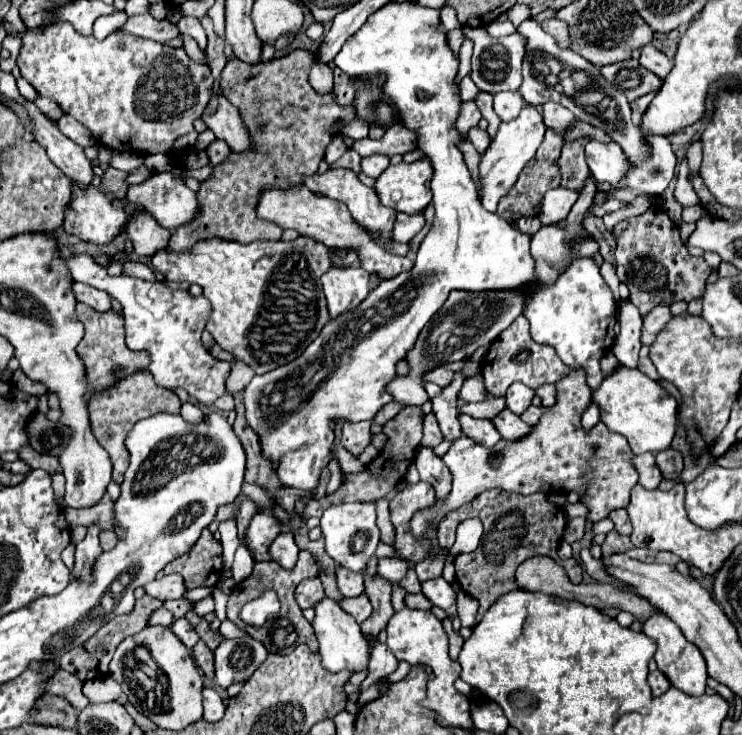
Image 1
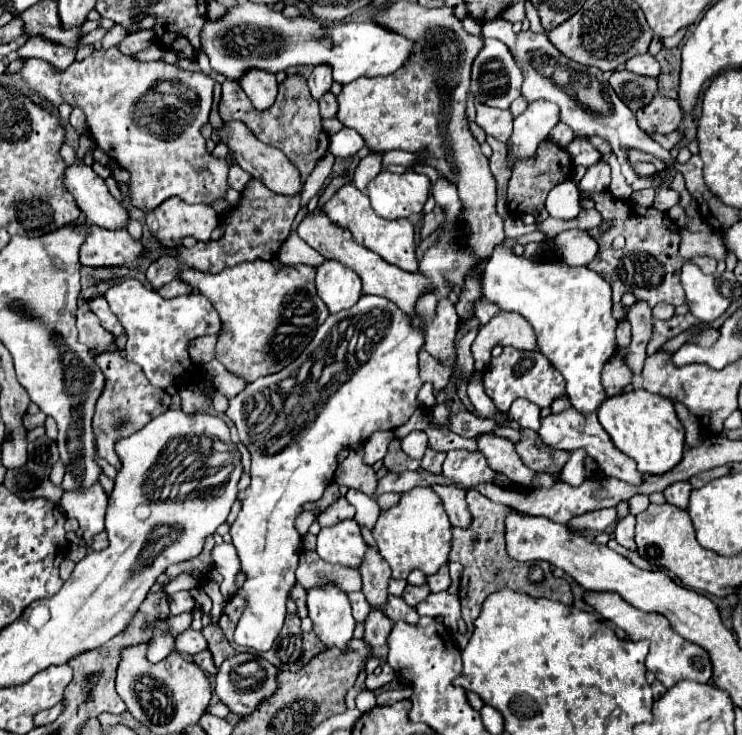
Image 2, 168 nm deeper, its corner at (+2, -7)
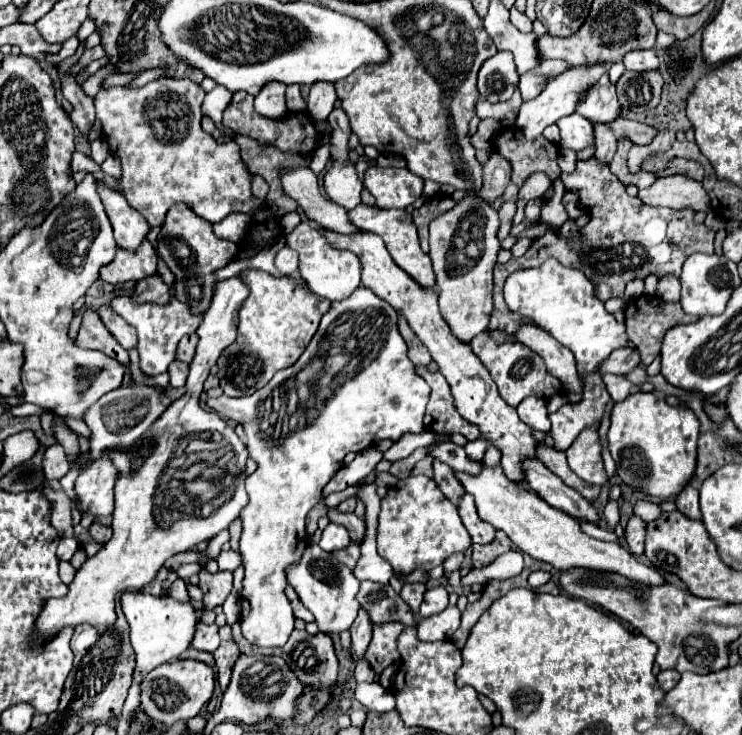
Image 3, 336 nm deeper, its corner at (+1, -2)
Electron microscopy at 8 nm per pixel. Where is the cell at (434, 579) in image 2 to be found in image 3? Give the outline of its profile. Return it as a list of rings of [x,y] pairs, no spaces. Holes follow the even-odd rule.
[[[463,552],[463,554],[453,554],[453,556],[449,556],[449,558],[443,562],[443,566],[445,566],[445,578],[447,578],[453,570],[459,570],[459,568],[461,568],[463,558],[465,558],[465,552]]]

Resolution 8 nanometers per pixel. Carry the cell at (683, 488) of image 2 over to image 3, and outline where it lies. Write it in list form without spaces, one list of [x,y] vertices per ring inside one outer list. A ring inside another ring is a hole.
[[[687,486],[677,498],[675,498],[677,510],[685,514],[691,520],[701,520],[701,510],[699,510],[699,492],[695,486]]]

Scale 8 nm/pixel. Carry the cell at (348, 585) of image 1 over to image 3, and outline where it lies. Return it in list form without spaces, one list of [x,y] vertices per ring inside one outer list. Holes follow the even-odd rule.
[[[359,610],[359,616],[351,626],[351,660],[353,662],[357,662],[365,656],[365,650],[371,642],[371,630],[373,630],[373,626],[369,622],[367,612]]]

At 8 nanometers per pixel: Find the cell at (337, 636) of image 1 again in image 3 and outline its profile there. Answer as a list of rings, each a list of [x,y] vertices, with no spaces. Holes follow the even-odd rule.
[[[309,544],[301,560],[289,566],[289,570],[285,572],[287,572],[287,582],[295,588],[303,606],[315,616],[315,622],[321,632],[341,634],[343,630],[351,628],[359,612],[359,604],[355,600],[355,594],[359,590],[359,580],[345,564],[341,564],[329,552],[321,550],[317,544]]]

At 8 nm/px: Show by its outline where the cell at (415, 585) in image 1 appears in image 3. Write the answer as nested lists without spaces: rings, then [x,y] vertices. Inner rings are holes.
[[[405,584],[401,590],[401,598],[409,604],[409,608],[413,610],[413,614],[419,614],[419,606],[423,602],[423,594],[425,594],[425,584]]]

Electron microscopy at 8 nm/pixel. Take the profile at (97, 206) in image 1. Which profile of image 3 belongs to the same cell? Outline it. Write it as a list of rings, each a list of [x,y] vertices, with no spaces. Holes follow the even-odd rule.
[[[145,240],[137,252],[117,250],[115,260],[101,268],[101,280],[109,284],[123,284],[123,282],[139,282],[141,278],[157,274],[157,254],[149,240]]]

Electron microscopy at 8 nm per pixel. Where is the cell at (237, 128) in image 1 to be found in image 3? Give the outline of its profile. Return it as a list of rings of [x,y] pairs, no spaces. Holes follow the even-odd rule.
[[[295,168],[295,170],[283,170],[281,182],[285,194],[289,194],[305,212],[305,216],[313,222],[317,222],[325,230],[333,230],[339,234],[357,234],[363,232],[361,228],[353,226],[353,222],[347,216],[347,210],[331,202],[329,198],[323,198],[319,192],[317,176],[309,168]]]

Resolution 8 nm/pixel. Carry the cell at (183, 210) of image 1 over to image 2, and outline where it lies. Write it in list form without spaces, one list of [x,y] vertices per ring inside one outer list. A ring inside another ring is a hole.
[[[178,197],[166,199],[160,207],[146,211],[150,233],[168,249],[178,247],[180,239],[186,235],[198,241],[210,241],[218,219],[218,213],[210,205],[188,205]]]

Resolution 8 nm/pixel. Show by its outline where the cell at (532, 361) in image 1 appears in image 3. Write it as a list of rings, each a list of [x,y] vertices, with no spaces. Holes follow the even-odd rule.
[[[483,332],[471,340],[471,348],[479,356],[479,360],[487,366],[487,370],[491,372],[491,378],[495,380],[503,400],[513,408],[519,406],[519,402],[527,396],[537,396],[537,398],[549,400],[553,394],[557,394],[561,390],[561,382],[553,374],[547,372],[543,358],[539,354],[535,354],[533,350],[529,350],[527,346],[519,344],[517,340],[495,342],[487,332]]]

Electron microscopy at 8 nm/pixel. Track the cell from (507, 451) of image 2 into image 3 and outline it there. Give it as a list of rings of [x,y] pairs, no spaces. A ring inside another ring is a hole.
[[[525,460],[523,462],[525,476],[529,488],[541,496],[549,506],[573,516],[581,518],[593,524],[599,524],[599,512],[597,508],[585,500],[577,490],[569,488],[561,478],[557,478],[551,470],[547,470],[539,460]]]

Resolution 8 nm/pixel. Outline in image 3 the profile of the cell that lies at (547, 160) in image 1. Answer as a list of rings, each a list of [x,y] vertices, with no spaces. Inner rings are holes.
[[[505,126],[495,138],[495,150],[511,164],[511,180],[517,186],[533,172],[545,172],[551,180],[561,176],[557,166],[557,144],[551,144],[545,136],[527,140],[517,126]]]

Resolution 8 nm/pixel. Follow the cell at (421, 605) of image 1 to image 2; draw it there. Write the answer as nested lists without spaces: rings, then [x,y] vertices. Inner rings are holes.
[[[388,597],[388,603],[384,607],[384,615],[392,621],[406,621],[406,623],[416,623],[420,619],[420,615],[416,613],[414,607],[410,607],[408,603],[404,603],[402,597]]]

